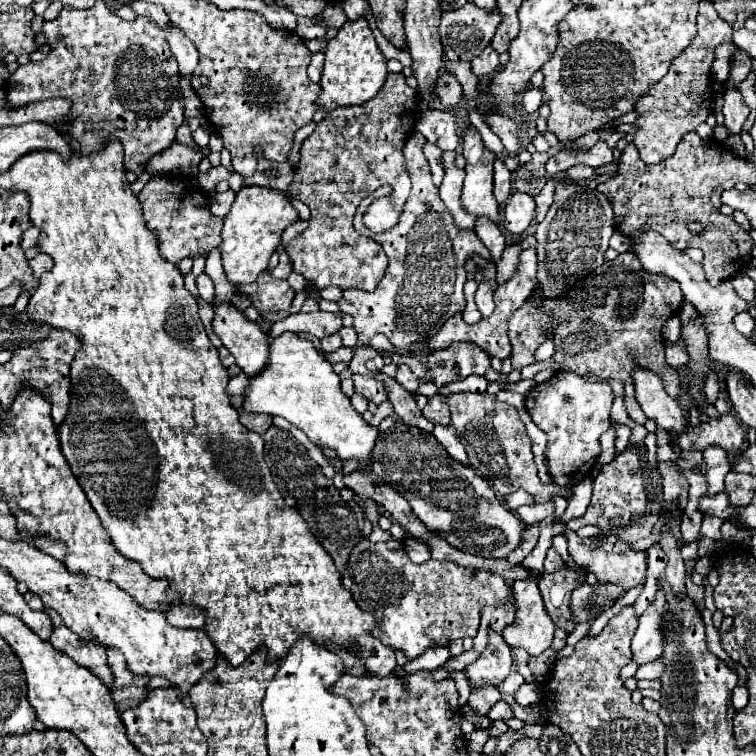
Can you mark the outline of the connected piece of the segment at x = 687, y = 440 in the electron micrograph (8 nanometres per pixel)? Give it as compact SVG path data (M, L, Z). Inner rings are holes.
M722 415L720 419L710 419L700 427L690 427L688 435L672 439L672 447L680 447L684 451L704 451L708 447L720 447L728 455L738 455L744 447L744 427L736 421L734 415Z

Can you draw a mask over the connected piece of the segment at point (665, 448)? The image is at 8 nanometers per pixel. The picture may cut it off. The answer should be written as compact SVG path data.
M662 427L656 429L656 437L658 437L658 461L660 463L674 463L676 465L680 461L680 455L674 453L674 449L670 447L666 431Z

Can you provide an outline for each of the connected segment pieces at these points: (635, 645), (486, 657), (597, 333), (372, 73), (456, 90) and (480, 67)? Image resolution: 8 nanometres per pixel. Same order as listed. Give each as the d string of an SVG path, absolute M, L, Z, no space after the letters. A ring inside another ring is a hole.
M658 579L658 591L650 607L640 617L636 635L632 639L632 655L638 665L650 663L664 653L664 617L668 613L668 601Z
M492 633L488 637L486 651L472 665L464 669L470 683L476 687L482 687L482 685L498 687L510 675L510 671L512 671L510 647L502 637Z
M632 251L620 253L614 261L604 261L588 281L592 281L590 287L580 285L576 289L570 289L570 293L566 293L564 297L560 297L560 299L552 297L542 307L542 311L546 311L546 313L554 311L556 307L562 307L562 315L564 315L562 323L550 325L548 339L552 339L554 347L556 347L552 361L562 371L572 371L578 375L596 375L596 377L604 377L604 379L618 379L622 383L628 383L628 381L632 383L634 367L642 367L642 369L654 371L662 379L664 389L670 397L676 399L678 395L682 395L678 371L668 367L664 361L664 343L662 343L662 335L660 335L660 329L666 323L666 319L670 319L676 313L676 309L680 309L680 305L684 301L680 285L674 279L668 279L664 275L644 271L642 263L638 261L638 257Z
M364 17L356 21L346 21L338 29L338 35L328 41L324 55L326 55L326 61L324 61L324 71L320 79L322 93L316 99L320 107L336 109L336 107L346 107L346 105L364 105L384 85L384 79L388 75L386 57L378 49L376 39Z
M442 73L438 83L436 83L436 97L440 99L440 103L448 109L458 105L460 97L462 97L462 87L458 83L458 79L452 73Z
M486 45L486 49L476 59L472 59L472 73L478 77L486 77L492 75L498 69L498 65L498 53L492 45Z

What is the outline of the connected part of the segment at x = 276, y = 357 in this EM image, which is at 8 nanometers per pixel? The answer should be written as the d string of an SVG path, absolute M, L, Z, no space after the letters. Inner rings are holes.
M294 333L270 339L268 367L262 375L250 379L244 395L244 411L280 415L304 431L316 447L332 449L340 461L356 459L360 465L358 469L368 471L380 429L368 425L362 415L354 411L350 399L340 391L340 377L310 341Z

